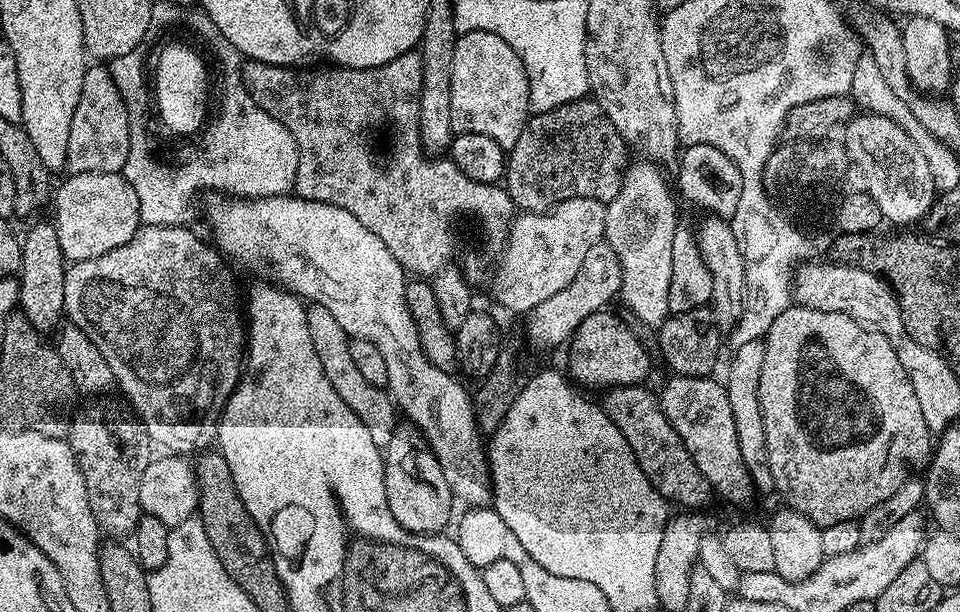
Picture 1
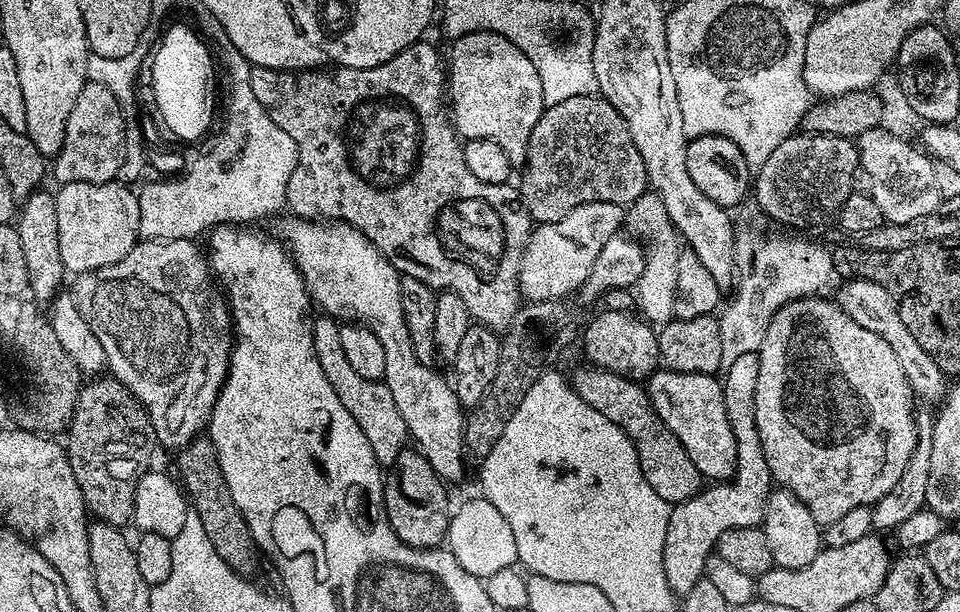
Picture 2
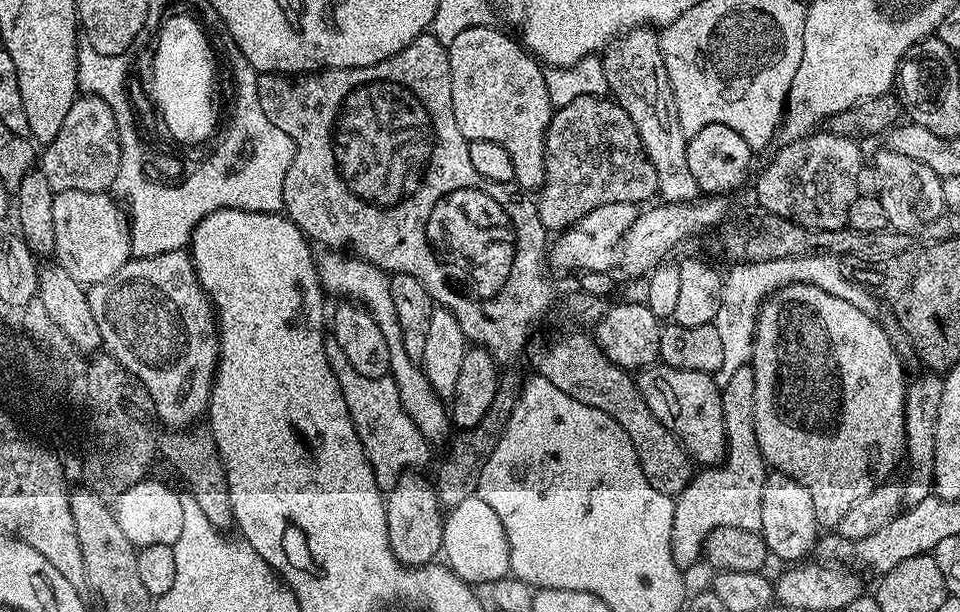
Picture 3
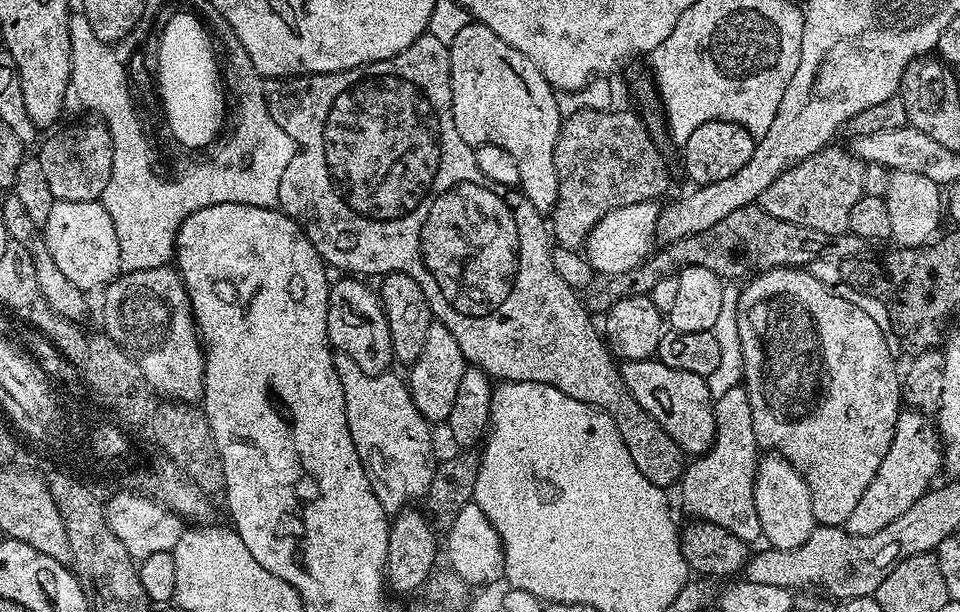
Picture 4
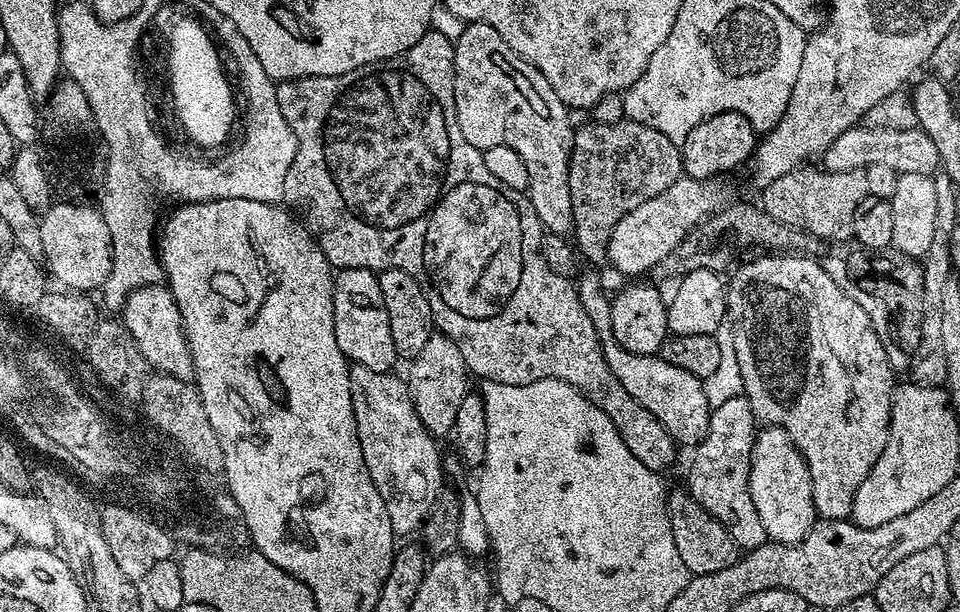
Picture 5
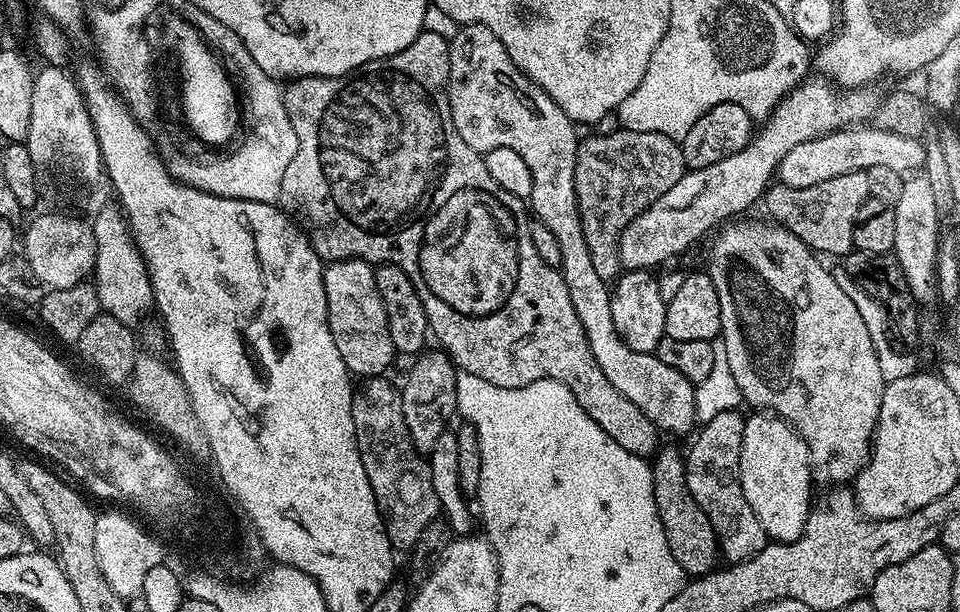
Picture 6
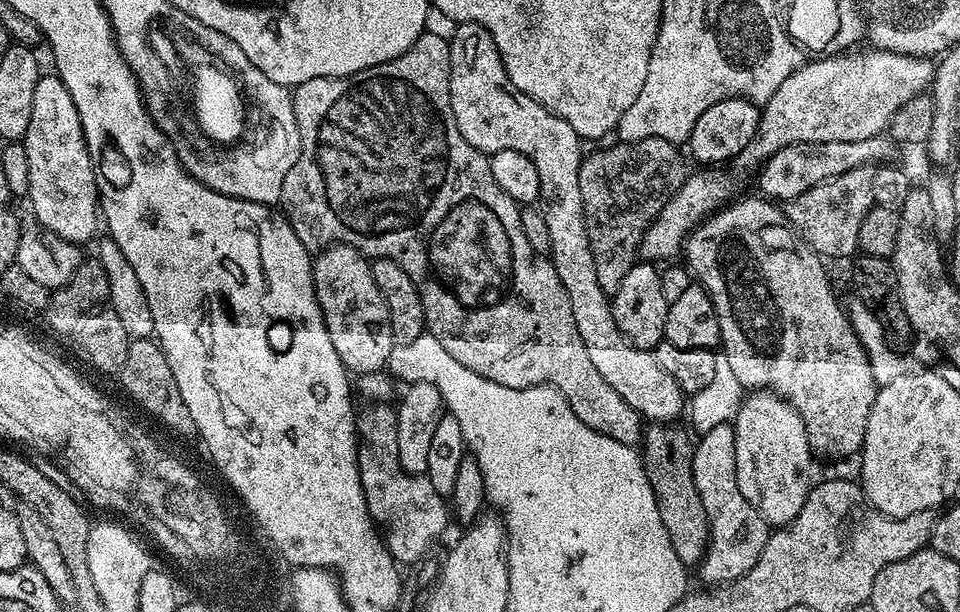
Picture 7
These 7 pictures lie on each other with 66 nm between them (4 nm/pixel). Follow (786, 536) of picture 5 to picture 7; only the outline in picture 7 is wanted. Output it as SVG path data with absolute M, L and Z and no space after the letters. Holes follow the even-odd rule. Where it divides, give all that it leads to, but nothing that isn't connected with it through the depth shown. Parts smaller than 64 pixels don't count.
M752 390L740 403L734 423L734 458L738 490L769 526L794 523L808 497L808 467L814 461L804 419L787 400L772 392Z

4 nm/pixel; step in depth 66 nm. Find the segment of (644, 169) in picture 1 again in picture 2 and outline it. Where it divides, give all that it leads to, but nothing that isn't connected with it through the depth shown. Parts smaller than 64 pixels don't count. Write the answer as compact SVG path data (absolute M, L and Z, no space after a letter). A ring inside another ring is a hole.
M651 190L642 193L637 200L627 205L624 224L626 228L629 228L627 231L633 237L639 238L646 245L644 269L640 275L640 281L634 285L636 300L640 303L641 308L639 311L642 313L643 319L653 326L668 324L674 318L676 283L678 282L676 271L682 244L678 239L676 229L672 226L671 218L666 214L666 206L662 206L662 198Z

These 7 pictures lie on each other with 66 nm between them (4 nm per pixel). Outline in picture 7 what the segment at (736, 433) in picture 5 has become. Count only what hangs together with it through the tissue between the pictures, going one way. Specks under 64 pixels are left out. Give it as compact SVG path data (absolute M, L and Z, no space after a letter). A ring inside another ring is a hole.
M732 424L714 426L714 430L703 433L699 439L695 441L692 449L692 473L694 474L694 486L698 486L698 498L702 498L702 506L706 510L709 542L708 551L704 553L704 559L698 565L698 571L700 571L701 578L708 583L705 585L723 586L731 584L734 580L739 580L746 574L746 570L750 570L750 566L754 566L754 562L766 546L770 535L770 526L760 517L758 510L754 510L754 506L750 506L750 502L746 502L746 498L742 498L742 494L738 490Z

